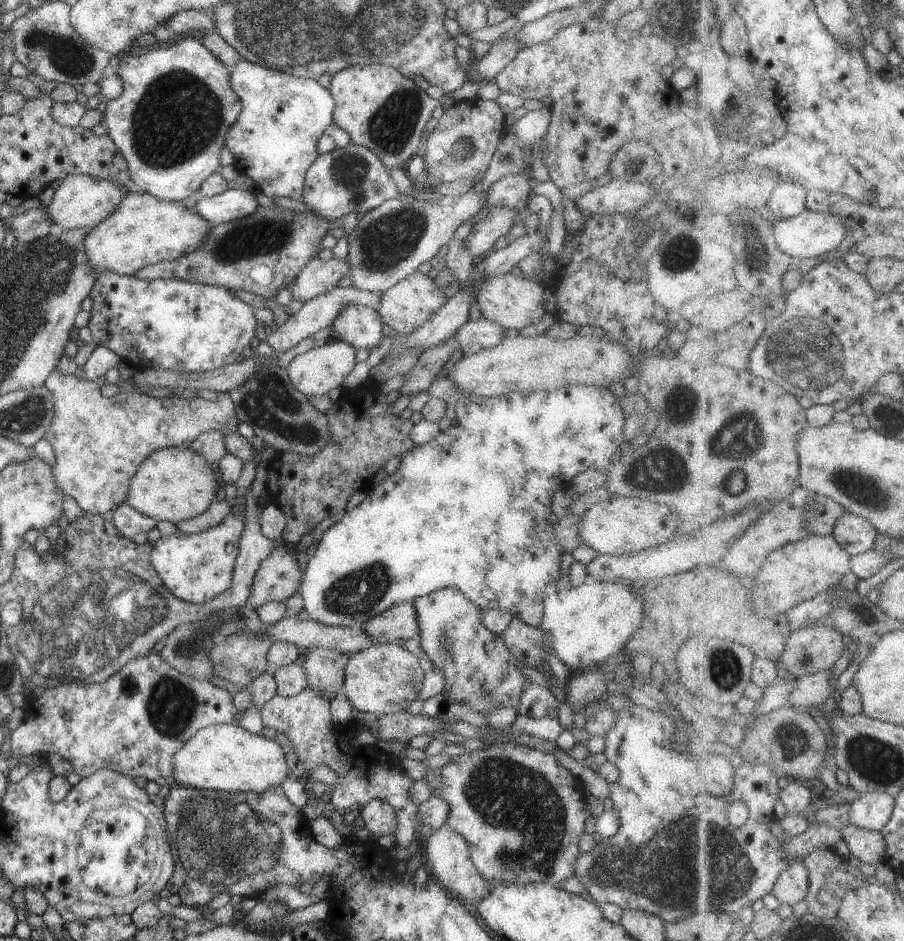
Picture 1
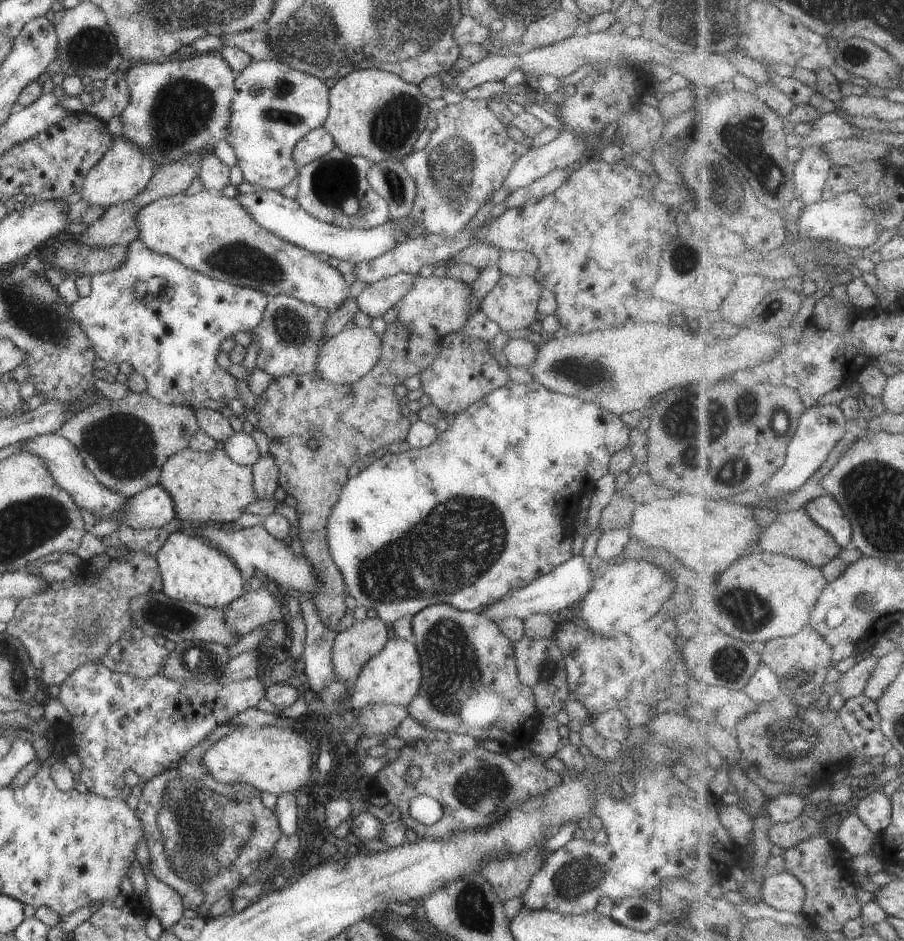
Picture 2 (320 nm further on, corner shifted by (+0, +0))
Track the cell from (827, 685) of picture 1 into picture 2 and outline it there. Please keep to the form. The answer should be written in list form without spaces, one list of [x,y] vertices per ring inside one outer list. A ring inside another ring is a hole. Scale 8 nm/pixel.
[[[870,655],[841,674],[837,680],[837,688],[844,700],[848,701],[851,698],[864,695],[867,682],[871,680],[871,676],[877,668],[877,662],[878,659]]]

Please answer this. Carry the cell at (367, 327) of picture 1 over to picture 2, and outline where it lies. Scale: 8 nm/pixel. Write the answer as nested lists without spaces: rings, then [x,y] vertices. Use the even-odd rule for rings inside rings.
[[[204,190],[192,196],[184,192],[159,198],[159,200],[148,203],[135,214],[135,224],[137,224],[137,238],[141,244],[155,254],[169,256],[177,260],[183,267],[199,272],[208,278],[227,282],[239,287],[253,288],[270,298],[274,295],[286,295],[304,301],[309,304],[333,312],[341,306],[349,297],[346,295],[347,278],[343,277],[337,268],[332,268],[329,264],[321,262],[314,254],[303,250],[293,244],[273,236],[271,232],[263,230],[251,220],[251,216],[241,208],[234,198],[226,198],[219,192]]]

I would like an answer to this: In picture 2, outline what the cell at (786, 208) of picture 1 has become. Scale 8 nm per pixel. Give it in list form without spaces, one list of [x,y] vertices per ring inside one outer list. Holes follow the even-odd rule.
[[[813,144],[802,150],[802,157],[794,165],[793,178],[797,198],[804,205],[820,202],[833,166],[823,145]]]

